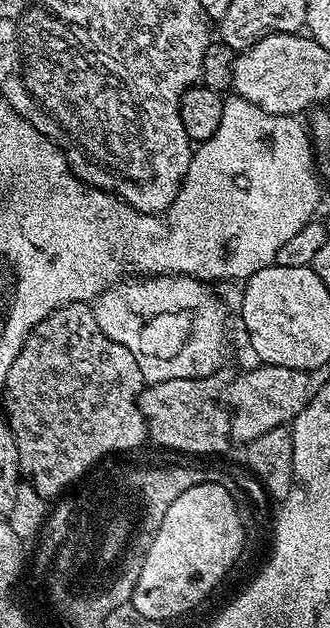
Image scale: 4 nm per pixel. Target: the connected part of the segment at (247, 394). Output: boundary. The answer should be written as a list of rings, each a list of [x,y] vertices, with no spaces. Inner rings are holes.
[[[262,364],[257,367],[251,372],[244,373],[243,376],[236,377],[231,384],[228,384],[228,392],[230,388],[228,408],[232,413],[230,438],[237,443],[239,440],[239,445],[242,446],[260,438],[260,434],[268,434],[268,430],[289,425],[305,410],[312,395],[311,373],[271,364]]]

